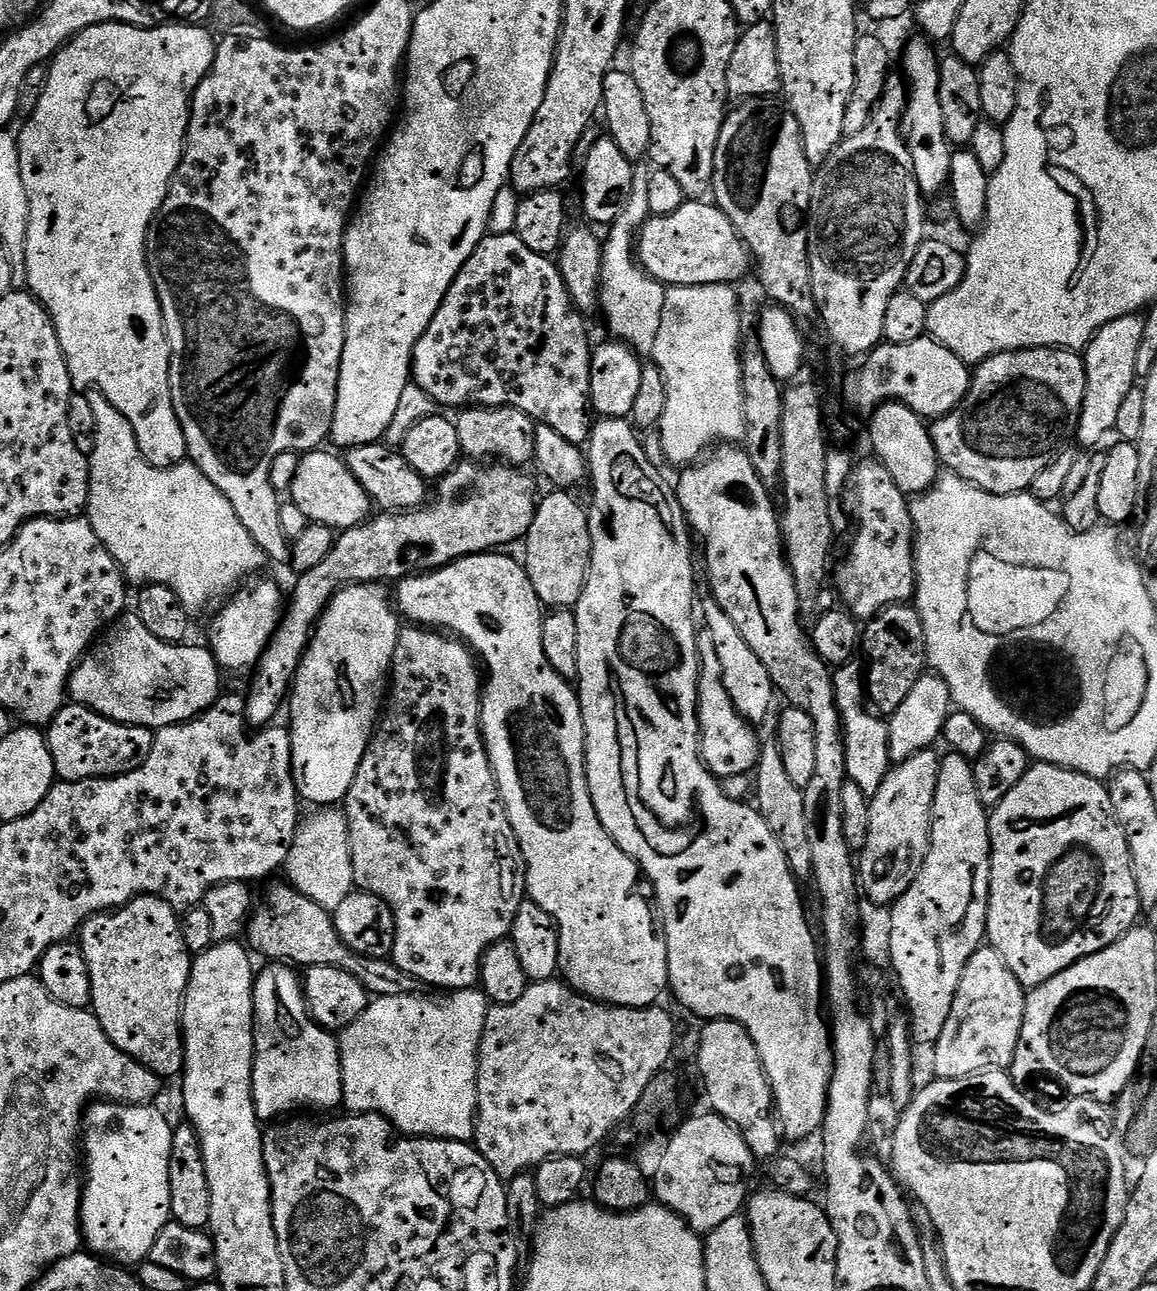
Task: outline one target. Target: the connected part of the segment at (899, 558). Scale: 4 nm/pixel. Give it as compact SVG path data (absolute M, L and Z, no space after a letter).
M869 458L855 465L854 475L854 492L856 488L856 516L854 512L854 520L860 525L856 528L856 537L852 540L852 545L848 548L848 553L844 556L844 561L837 563L834 568L834 587L838 593L839 599L842 601L843 607L851 612L857 620L867 622L872 617L878 615L884 608L890 607L892 604L908 604L916 594L916 528L912 524L912 510L910 507L909 497L904 495L902 490L898 490L898 486L894 482L894 478L890 478L890 474L886 470L886 466L882 466L882 462L875 458Z

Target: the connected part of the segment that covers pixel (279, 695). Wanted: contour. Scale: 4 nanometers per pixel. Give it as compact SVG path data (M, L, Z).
M461 462L456 465L452 471L446 475L440 477L438 483L434 488L434 499L431 501L432 508L429 506L421 506L415 510L409 510L406 512L392 512L391 514L376 514L371 518L364 521L364 523L354 526L353 528L343 529L337 535L334 546L330 550L330 554L326 554L326 558L320 563L319 566L314 566L314 570L306 570L299 573L295 577L296 585L292 588L292 596L287 597L286 607L284 615L280 618L280 625L276 627L276 632L272 636L272 641L264 647L264 653L260 655L260 660L256 663L254 669L254 675L256 677L252 680L252 689L246 692L246 699L244 705L246 706L247 718L249 725L253 729L259 730L261 728L269 727L273 723L272 720L280 712L280 707L285 707L286 701L289 699L292 691L292 686L296 682L296 671L298 666L302 662L305 650L308 649L308 643L312 640L312 633L316 631L316 625L319 621L321 614L324 613L324 609L328 607L328 604L334 599L337 592L341 592L344 588L348 588L351 584L371 584L373 582L399 582L404 579L405 576L413 574L419 574L421 572L427 572L433 568L445 568L447 564L452 564L456 560L461 560L464 556L476 556L479 552L490 552L493 550L503 549L503 544L512 544L515 542L523 541L524 535L530 530L530 522L534 522L534 514L536 513L536 505L538 503L538 495L536 496L536 480L537 477L531 476L528 470L525 470L520 466L513 466L507 462Z

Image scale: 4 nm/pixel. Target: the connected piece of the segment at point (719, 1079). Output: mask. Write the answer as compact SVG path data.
M709 1020L703 1027L696 1064L704 1079L707 1107L741 1132L757 1161L768 1162L781 1151L782 1129L774 1115L772 1086L762 1066L758 1046L744 1027L733 1020Z

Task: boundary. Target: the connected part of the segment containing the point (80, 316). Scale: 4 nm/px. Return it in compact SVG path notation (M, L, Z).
M177 22L174 24L161 24L159 28L136 28L134 24L95 24L86 30L82 30L78 35L72 37L55 56L52 57L47 65L48 80L44 83L42 90L42 98L38 102L38 106L34 110L34 114L27 117L25 126L21 132L18 132L18 143L20 145L20 169L22 170L22 186L26 186L26 202L28 203L28 229L26 230L26 242L24 243L24 261L26 262L26 270L28 271L27 291L31 292L44 309L50 314L50 318L54 322L54 326L58 330L58 342L62 342L62 350L64 357L68 363L68 369L72 375L73 389L80 390L98 390L105 396L109 402L121 412L122 415L130 422L130 426L136 435L138 446L142 450L142 454L149 457L155 468L172 468L175 464L185 463L188 455L188 443L186 442L186 434L182 434L182 426L178 422L178 414L174 414L174 402L172 401L172 391L170 390L170 358L172 351L168 345L166 338L166 330L164 329L164 319L162 318L162 310L158 302L158 294L154 282L150 278L150 270L146 262L146 238L148 237L148 227L154 222L154 218L158 214L158 210L162 206L162 202L166 202L166 194L170 182L174 178L174 174L178 170L178 166L184 157L184 139L188 137L188 115L192 112L192 95L196 93L196 88L206 78L206 74L212 69L212 63L216 57L217 41L212 40L212 36L204 28L199 28L196 22Z

